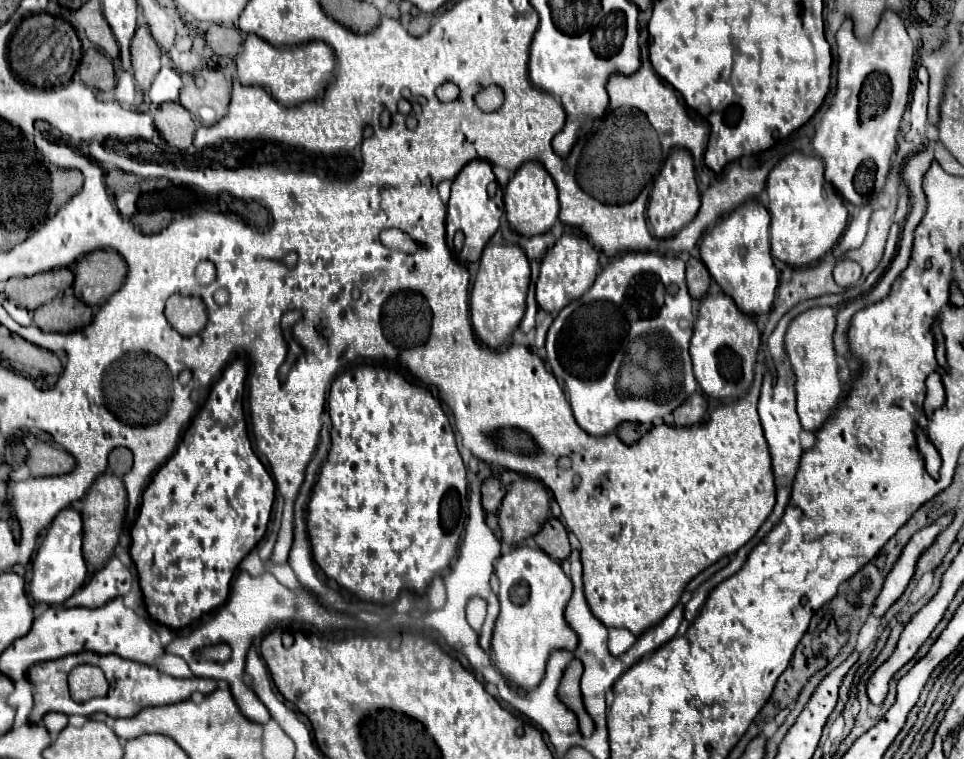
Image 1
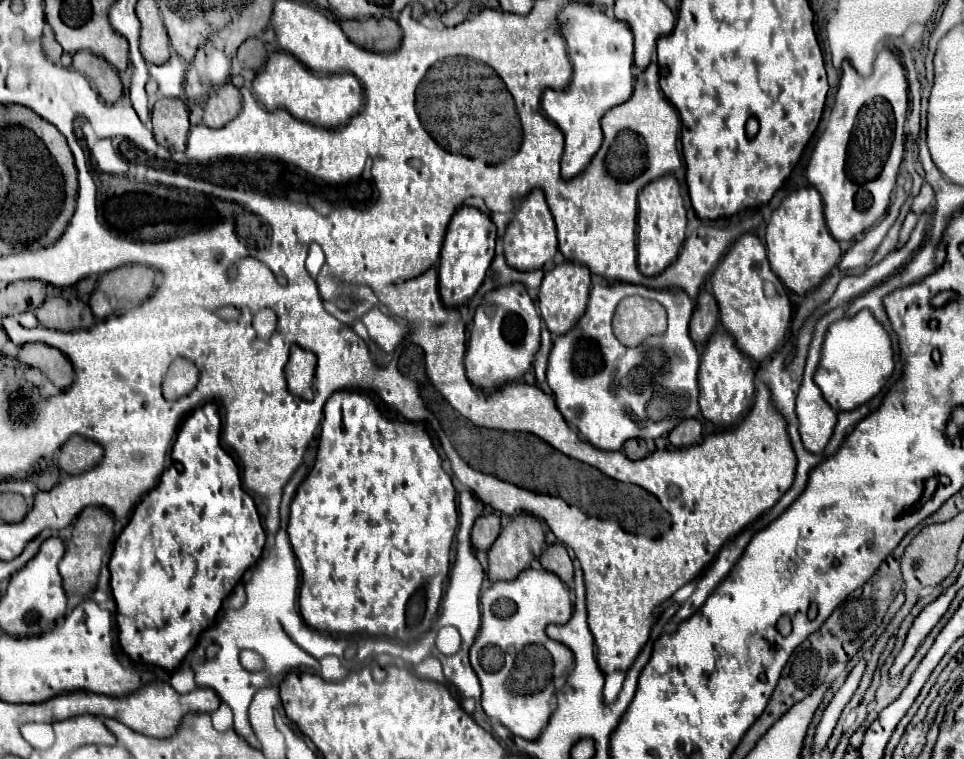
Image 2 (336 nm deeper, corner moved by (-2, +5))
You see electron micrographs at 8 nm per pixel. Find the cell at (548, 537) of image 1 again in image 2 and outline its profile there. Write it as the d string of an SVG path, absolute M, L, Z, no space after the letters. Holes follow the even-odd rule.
M552 544L546 548L546 552L540 556L540 564L554 572L562 582L570 582L572 580L572 558L568 556L568 550L564 544Z

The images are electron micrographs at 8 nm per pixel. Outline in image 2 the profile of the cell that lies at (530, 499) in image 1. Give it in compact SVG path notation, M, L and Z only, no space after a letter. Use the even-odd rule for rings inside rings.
M524 512L514 514L510 518L510 522L502 528L502 532L496 538L494 546L488 550L488 572L490 572L488 578L492 582L516 578L518 572L522 572L524 568L528 568L530 562L544 552L544 548L546 548L546 542L544 542L542 522L538 518L534 518L532 514L524 514Z

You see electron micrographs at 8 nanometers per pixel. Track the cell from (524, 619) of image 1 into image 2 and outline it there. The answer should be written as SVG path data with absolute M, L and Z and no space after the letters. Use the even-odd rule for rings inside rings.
M526 568L516 580L494 582L482 592L480 604L482 628L470 648L470 664L482 686L482 708L512 734L536 740L552 714L552 680L560 678L574 662L572 650L546 636L548 624L564 624L570 620L570 592L556 574L544 568Z

